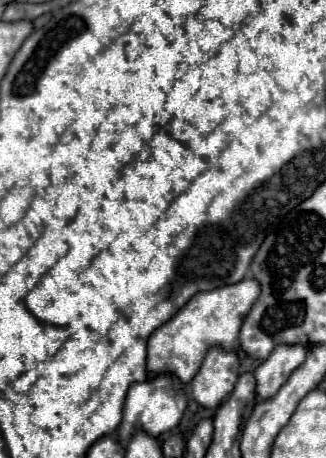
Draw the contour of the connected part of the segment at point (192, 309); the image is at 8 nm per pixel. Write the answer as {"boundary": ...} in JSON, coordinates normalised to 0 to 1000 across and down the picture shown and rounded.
{"boundary":[[[755,607],[730,620],[681,624],[681,629],[644,633],[644,638],[607,638],[540,690],[528,690],[509,707],[497,707],[460,734],[460,742],[454,742],[454,830],[466,830],[485,817],[521,817],[521,821],[540,821],[564,843],[577,843],[589,834],[589,825],[607,817],[613,795],[620,795],[644,755],[675,751],[681,760],[718,760],[730,751],[730,725],[736,725],[742,699],[767,681],[791,642],[798,642],[798,624],[779,607]]]}

